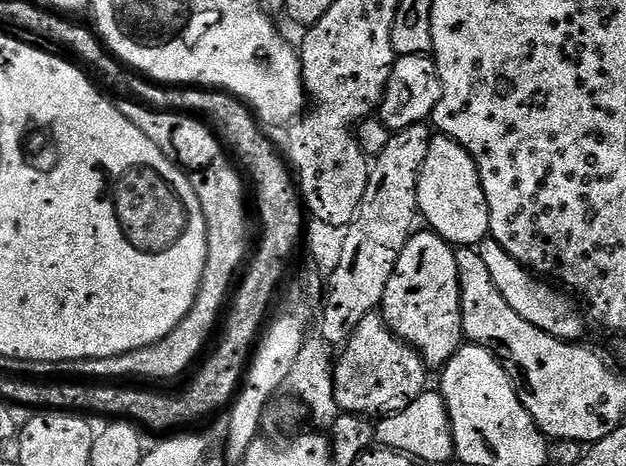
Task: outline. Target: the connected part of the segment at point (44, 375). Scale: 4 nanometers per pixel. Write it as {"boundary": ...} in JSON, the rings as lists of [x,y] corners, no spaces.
{"boundary":[[[212,162],[198,166],[194,170],[196,170],[194,174],[187,174],[187,176],[190,180],[190,188],[194,188],[194,192],[198,196],[198,204],[202,204],[202,216],[206,220],[208,251],[206,252],[206,268],[202,272],[200,281],[200,291],[196,294],[190,312],[186,312],[186,316],[178,324],[178,328],[174,328],[174,332],[170,332],[162,340],[158,340],[146,348],[126,352],[122,356],[74,360],[73,362],[43,362],[40,366],[28,366],[28,376],[36,380],[153,378],[156,382],[164,382],[167,378],[178,377],[179,374],[186,373],[185,375],[187,375],[193,369],[194,363],[205,353],[206,347],[221,321],[222,311],[230,298],[230,291],[245,265],[246,255],[250,250],[250,242],[248,246],[248,214],[244,211],[245,179],[241,177],[239,180],[230,180],[230,184],[220,184]]]}

